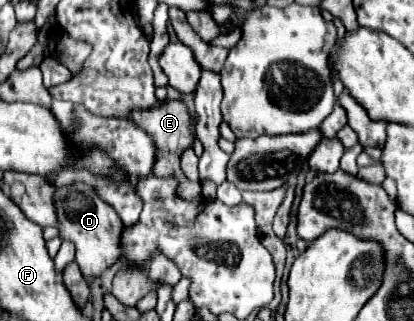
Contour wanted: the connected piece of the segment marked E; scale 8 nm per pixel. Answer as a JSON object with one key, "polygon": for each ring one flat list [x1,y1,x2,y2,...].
{"polygon":[[164,100,164,102,158,102,156,106,152,106,152,108,140,108,140,110,134,108,128,118,136,126,140,126,154,142,156,160,154,160,154,166,152,166,152,174,154,176,174,176,179,182,178,190,176,190,178,196,184,198,184,200,186,198,188,200,194,200,194,198,198,200,201,196,200,183,189,181,180,168,182,150,192,146,192,132,190,132,192,116,190,116,188,108,186,108,186,104,182,100]]}

